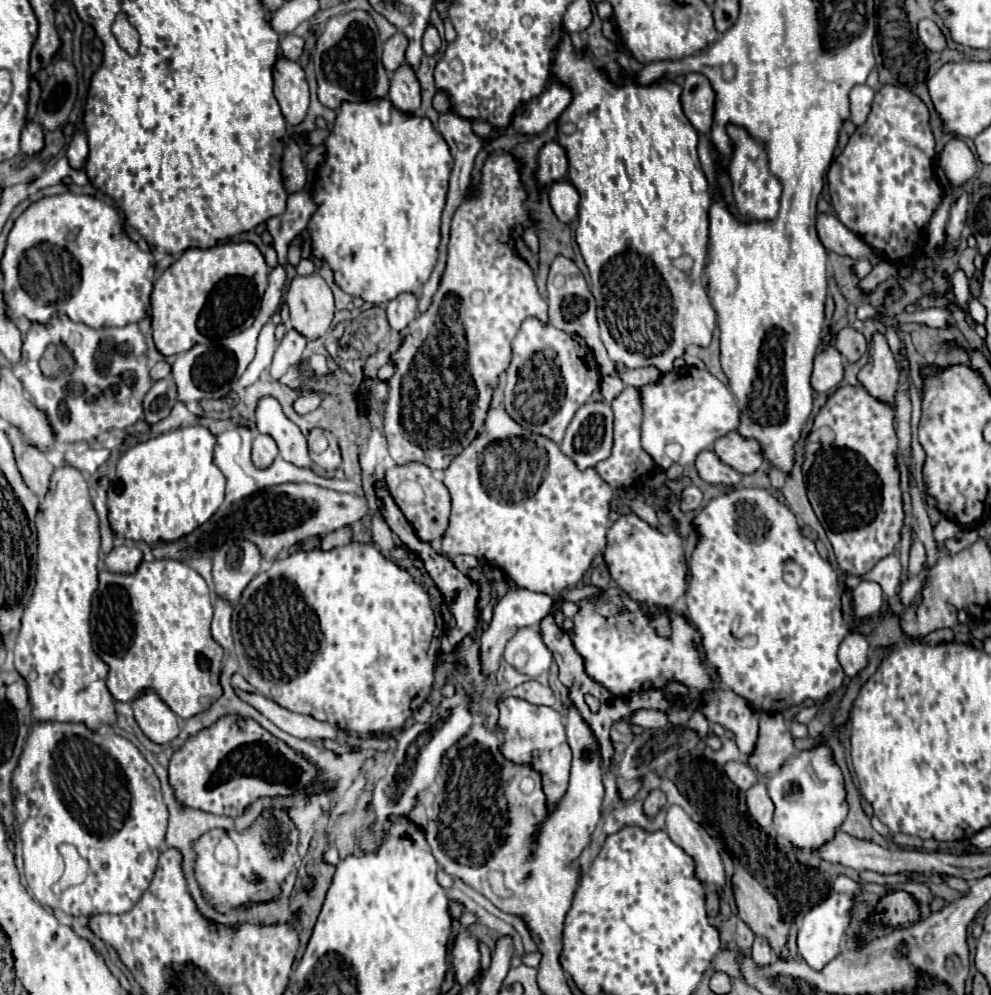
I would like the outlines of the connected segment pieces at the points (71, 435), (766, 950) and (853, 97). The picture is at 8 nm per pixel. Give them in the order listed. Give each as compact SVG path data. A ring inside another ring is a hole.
M54 316L50 326L32 324L24 340L22 366L26 374L22 384L34 406L46 414L58 442L88 444L102 432L112 428L124 430L144 416L142 400L152 386L146 350L138 324L94 330L86 328L86 324L74 324L66 316ZM48 346L56 346L58 366L46 378L40 370L40 358Z
M754 938L754 946L752 946L752 960L756 966L768 966L772 962L776 962L774 952L770 950L770 946L764 940Z
M868 84L856 86L850 92L850 120L860 126L866 122L868 114L870 114L870 106L872 106L872 98L874 98L874 90Z

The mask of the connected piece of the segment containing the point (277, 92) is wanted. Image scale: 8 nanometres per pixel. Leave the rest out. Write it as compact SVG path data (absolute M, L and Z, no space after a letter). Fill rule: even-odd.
M284 56L274 64L274 96L282 108L284 120L292 126L302 124L310 106L308 82L304 70Z

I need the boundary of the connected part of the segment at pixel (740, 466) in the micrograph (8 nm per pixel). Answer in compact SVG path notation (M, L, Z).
M730 432L714 442L714 454L740 474L752 474L762 466L762 456L758 456L758 444L754 440L742 440L738 432Z

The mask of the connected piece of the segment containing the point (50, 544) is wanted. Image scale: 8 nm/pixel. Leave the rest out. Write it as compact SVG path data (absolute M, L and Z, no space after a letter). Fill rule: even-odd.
M60 466L50 478L50 490L40 502L36 514L38 530L38 560L36 560L36 586L30 602L22 614L22 626L14 644L14 666L26 680L28 698L32 704L34 720L56 720L56 722L82 722L90 730L98 730L100 724L112 724L116 720L114 700L106 688L108 668L98 660L92 650L90 638L90 602L98 588L98 550L100 550L100 526L94 510L90 488L82 472L72 466ZM58 674L64 684L62 688L52 686L50 678Z

